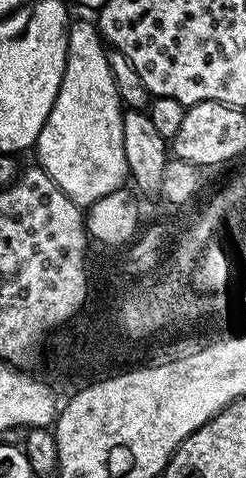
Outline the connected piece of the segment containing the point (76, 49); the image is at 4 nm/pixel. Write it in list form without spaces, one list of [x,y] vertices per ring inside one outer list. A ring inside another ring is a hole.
[[[91,21],[70,22],[67,30],[67,62],[53,111],[41,127],[41,135],[35,140],[33,153],[39,156],[37,165],[45,170],[65,195],[80,208],[85,209],[107,194],[118,192],[128,180],[129,170],[125,163],[125,141],[121,135],[125,106],[119,99],[117,83],[113,83],[113,71],[109,71],[109,59],[105,42],[98,24]]]

